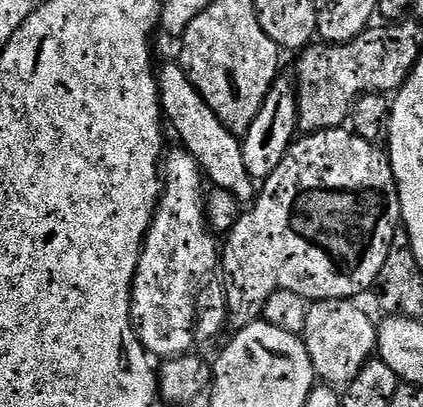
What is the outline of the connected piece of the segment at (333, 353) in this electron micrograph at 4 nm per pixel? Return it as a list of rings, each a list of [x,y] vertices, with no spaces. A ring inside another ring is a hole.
[[[352,299],[312,301],[307,306],[308,310],[305,314],[303,339],[308,354],[311,355],[313,369],[320,381],[335,388],[345,388],[352,384],[363,371],[363,365],[378,349],[376,323],[373,324],[368,314],[353,303],[355,302]],[[323,320],[345,320],[344,346],[339,337],[333,333],[333,328],[329,328],[329,322],[323,322]]]

